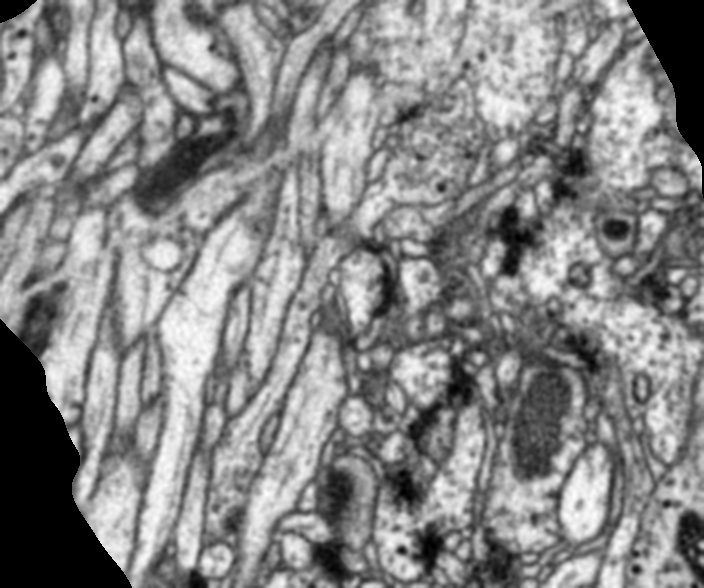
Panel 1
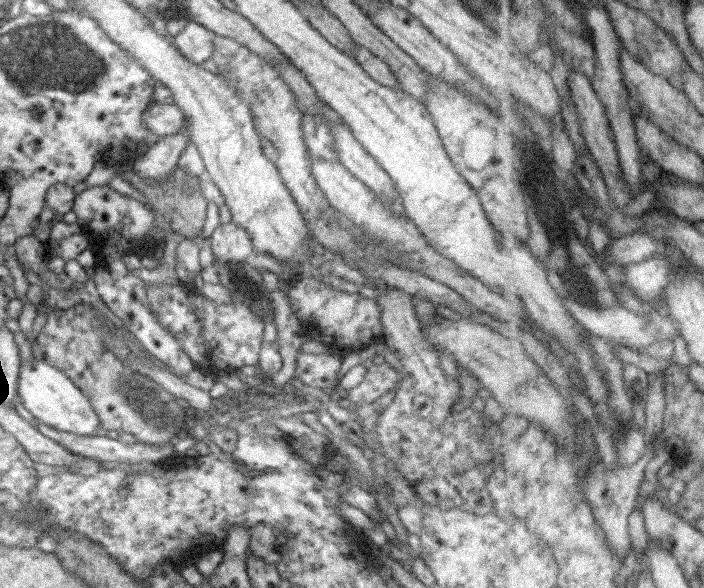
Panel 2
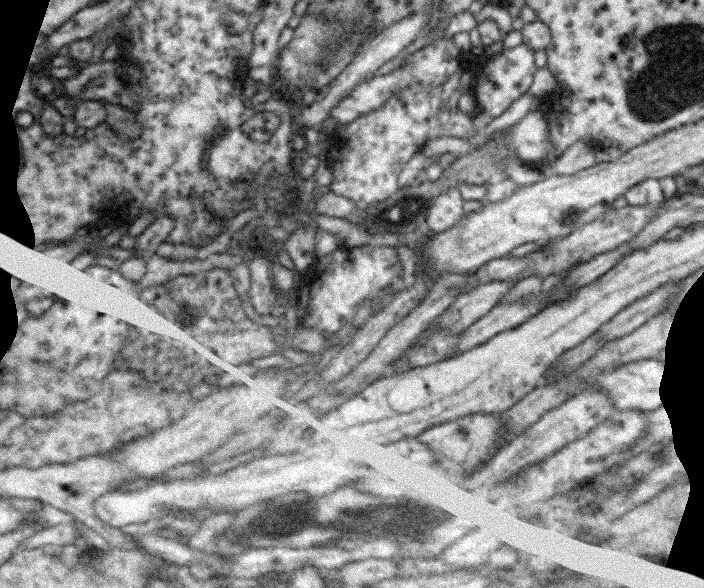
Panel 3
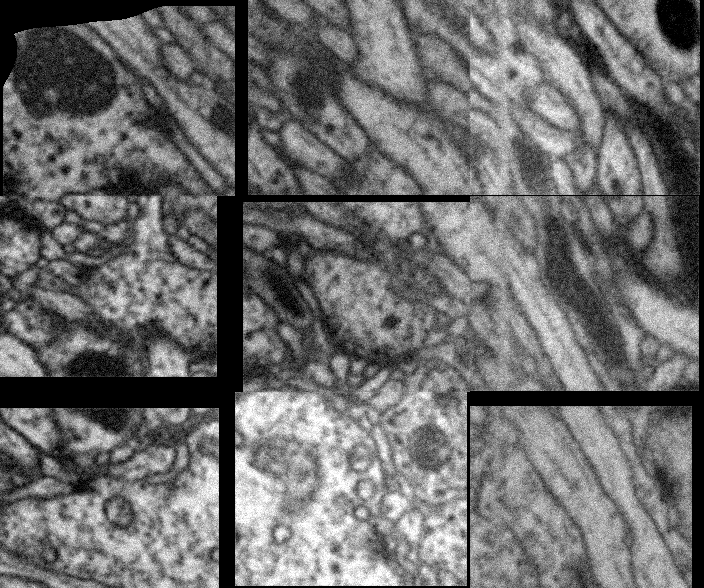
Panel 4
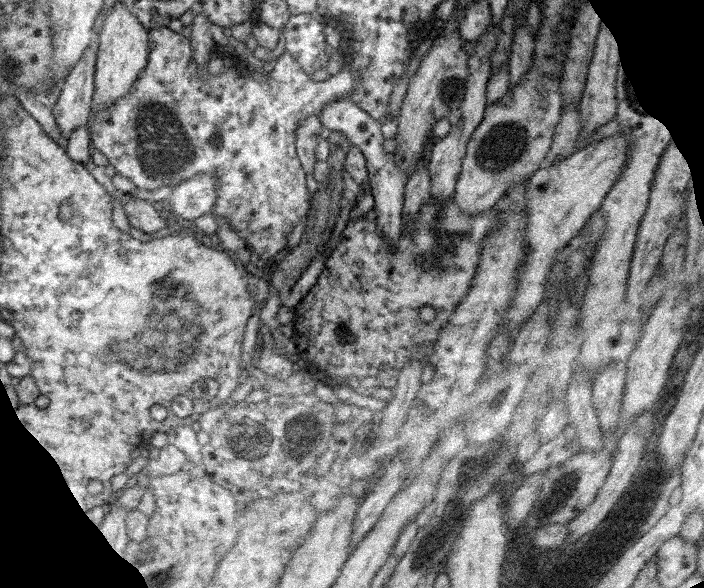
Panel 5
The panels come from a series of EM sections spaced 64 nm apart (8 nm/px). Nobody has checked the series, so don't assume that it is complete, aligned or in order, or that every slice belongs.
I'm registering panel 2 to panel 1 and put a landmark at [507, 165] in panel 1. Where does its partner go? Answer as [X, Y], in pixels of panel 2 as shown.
[393, 502]

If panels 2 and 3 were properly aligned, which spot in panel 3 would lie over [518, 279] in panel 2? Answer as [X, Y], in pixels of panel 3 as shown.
[314, 459]

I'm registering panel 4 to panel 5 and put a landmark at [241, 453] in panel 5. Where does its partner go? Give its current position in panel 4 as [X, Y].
[439, 464]

